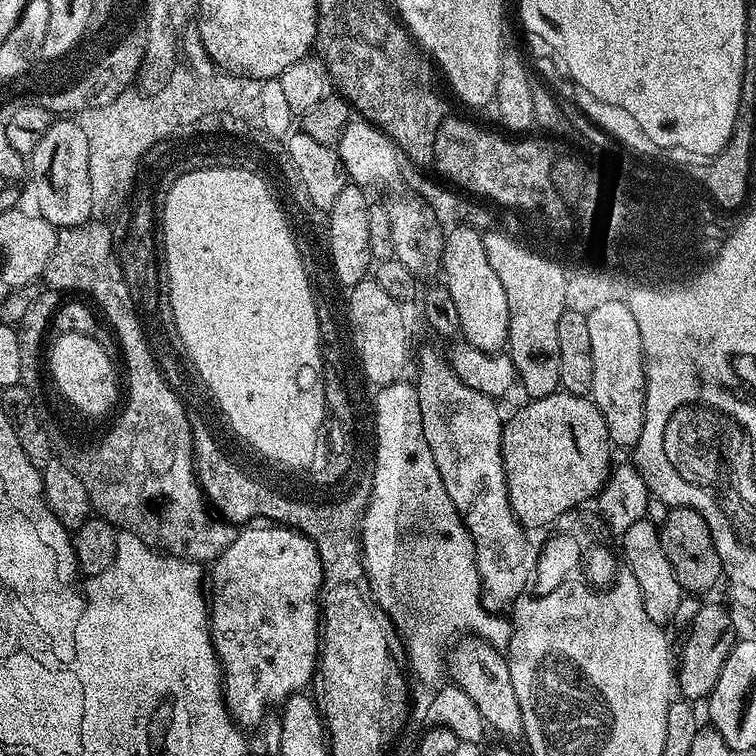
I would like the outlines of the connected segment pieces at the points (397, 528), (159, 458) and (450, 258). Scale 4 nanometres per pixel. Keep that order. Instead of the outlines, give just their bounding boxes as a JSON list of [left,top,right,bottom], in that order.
[[359,378,512,685],[42,218,237,562],[443,226,508,353]]

